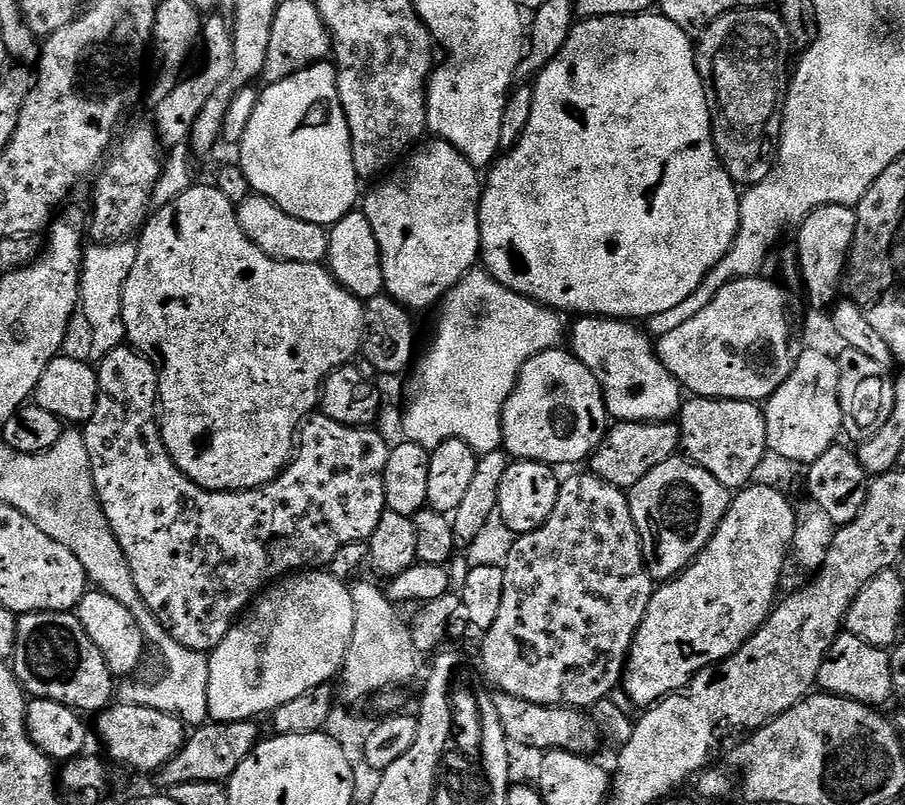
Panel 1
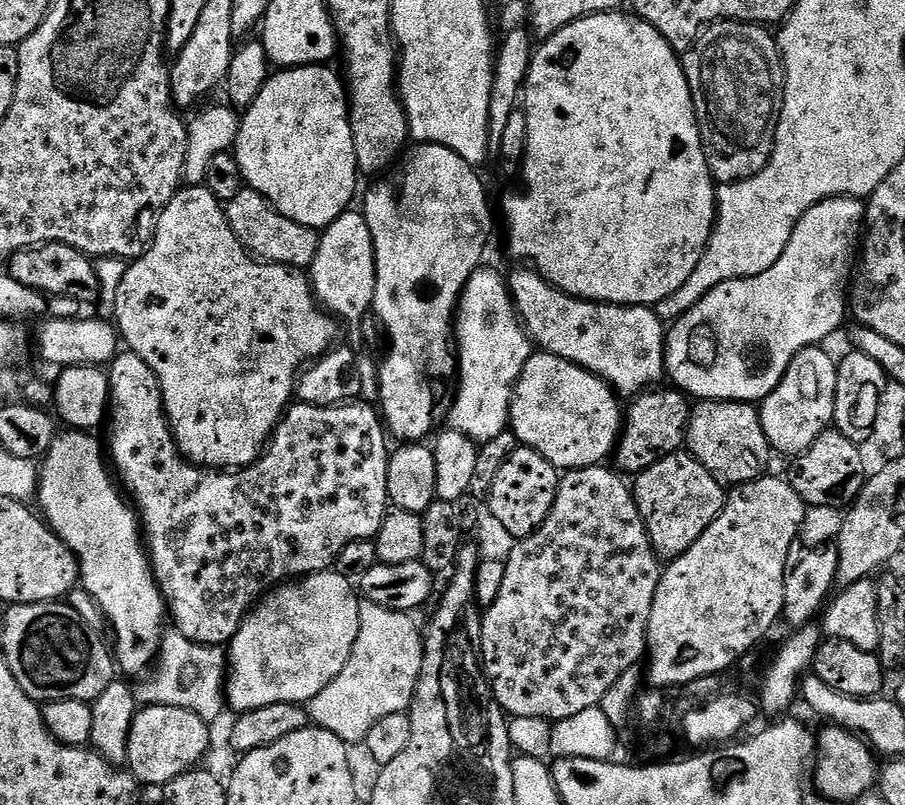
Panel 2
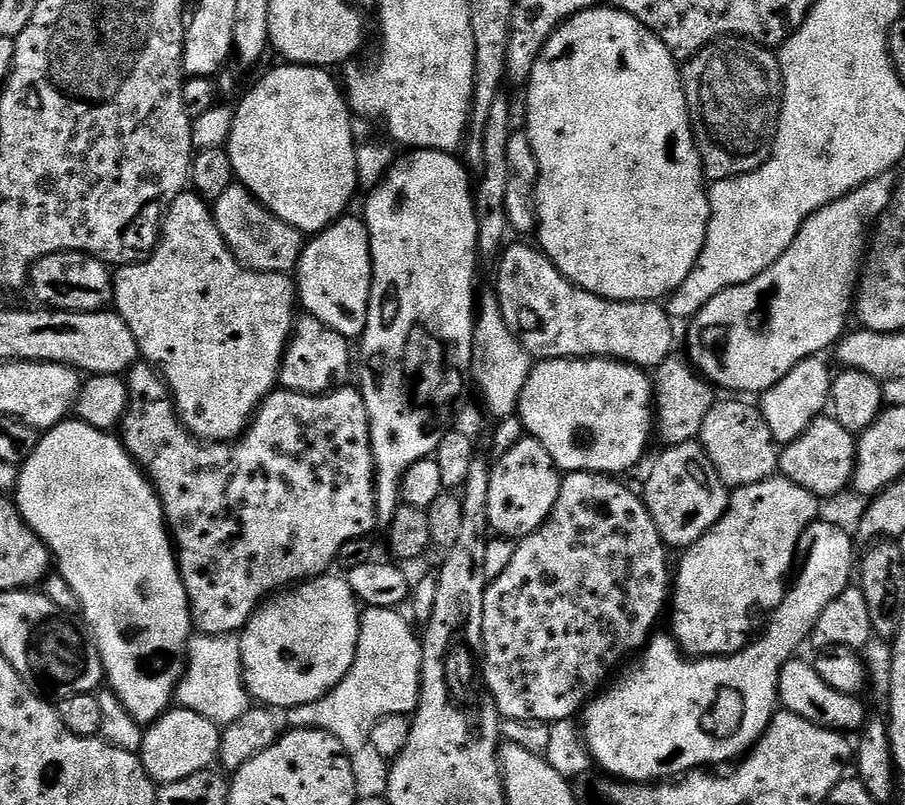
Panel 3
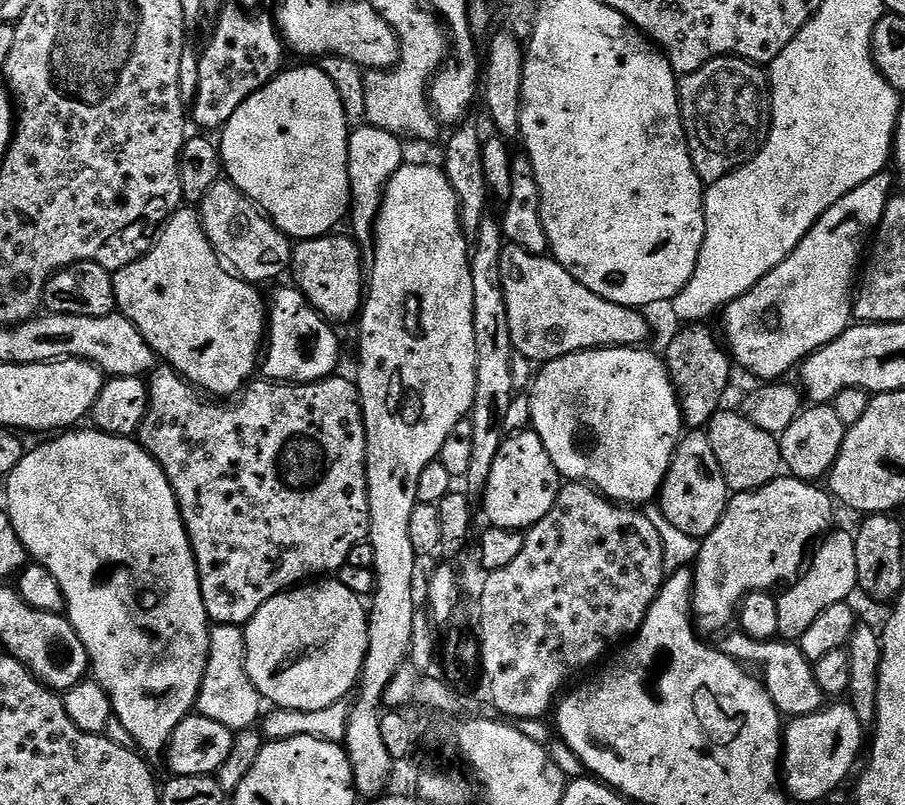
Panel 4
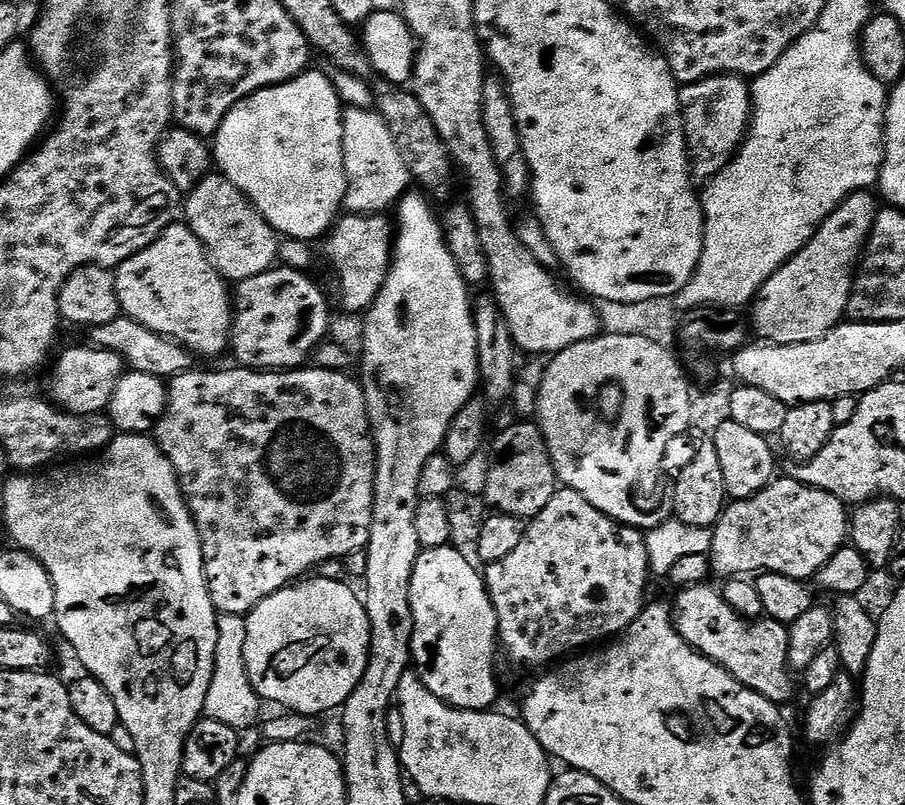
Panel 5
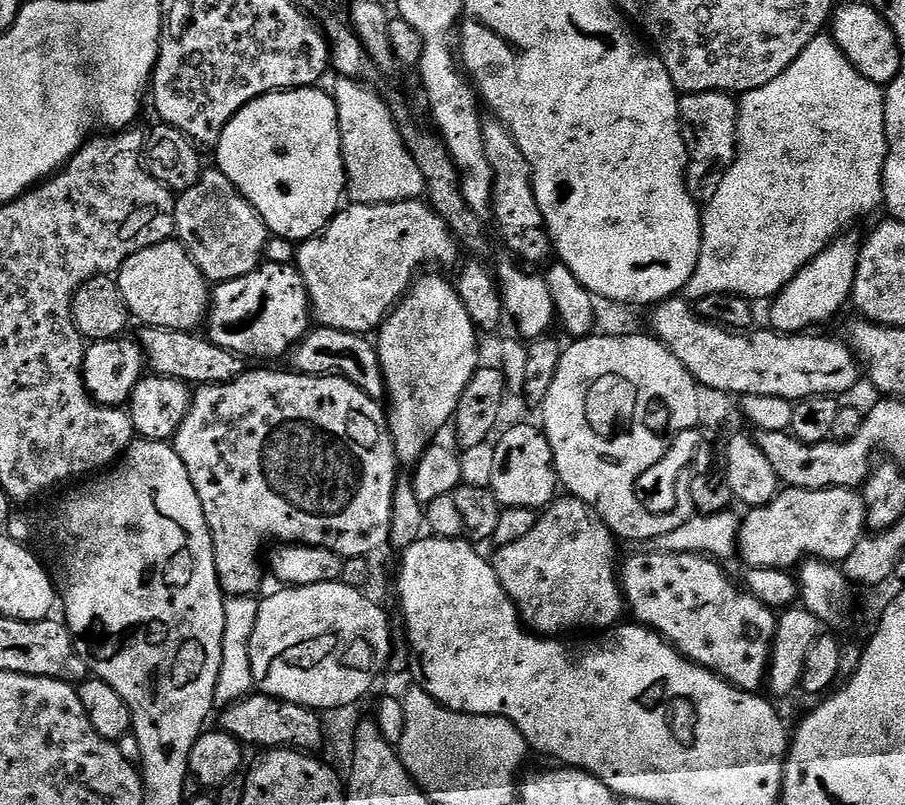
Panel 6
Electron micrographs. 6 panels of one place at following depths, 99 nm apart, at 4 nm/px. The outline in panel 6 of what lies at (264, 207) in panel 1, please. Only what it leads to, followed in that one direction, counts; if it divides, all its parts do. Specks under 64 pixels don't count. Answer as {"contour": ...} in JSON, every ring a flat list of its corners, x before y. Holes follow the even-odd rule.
{"contour":[[219,170,201,171,200,177,185,192,179,193,176,202,175,239,183,244,190,258,202,270,202,274,210,282,223,282,240,278,242,274,253,272,264,260,264,247,268,244,270,233,264,219,250,206,250,202,236,189]]}

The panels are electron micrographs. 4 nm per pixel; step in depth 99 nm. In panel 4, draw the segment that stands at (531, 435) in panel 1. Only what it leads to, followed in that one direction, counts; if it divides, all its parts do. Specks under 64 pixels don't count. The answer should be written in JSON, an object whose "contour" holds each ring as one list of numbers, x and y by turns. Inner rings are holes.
{"contour":[[644,346,634,348,587,348,574,354,566,354,562,358,554,358,543,365,544,368,535,373,531,381,530,410,532,411,531,431,542,438,542,446,546,446,546,454,550,454,550,462,560,471,561,477,568,482,583,482,592,485,596,491,607,496,609,500,625,506,644,506,657,499,660,495,660,487,664,484,664,479,668,473,668,467,672,461,672,455,676,453,676,445,682,439,685,431,684,414,682,411,682,401,676,394,676,388,672,384,672,379,668,373,668,368,659,355,656,356]]}

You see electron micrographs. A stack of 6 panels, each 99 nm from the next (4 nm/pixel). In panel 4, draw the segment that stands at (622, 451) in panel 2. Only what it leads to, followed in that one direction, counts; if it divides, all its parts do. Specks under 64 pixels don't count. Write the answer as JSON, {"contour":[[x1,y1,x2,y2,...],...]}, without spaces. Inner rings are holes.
{"contour":[[707,323,690,324,681,327,681,332,662,352,662,359,668,368,676,394,682,401,685,425,692,430,707,429,708,424,721,411,728,383,732,380,734,361,721,337,708,329]]}

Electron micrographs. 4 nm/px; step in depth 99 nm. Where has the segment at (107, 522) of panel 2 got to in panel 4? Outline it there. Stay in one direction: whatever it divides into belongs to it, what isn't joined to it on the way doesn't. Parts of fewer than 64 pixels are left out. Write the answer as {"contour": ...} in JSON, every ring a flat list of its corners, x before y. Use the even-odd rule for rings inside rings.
{"contour":[[68,430,63,434,53,435,45,444,36,449,25,451,22,462,14,466,14,470,6,477,8,484,8,505,6,511,18,538,29,557,43,566,60,584,64,592,66,615,74,626,78,638,82,638,82,646,86,646,90,661,91,675,106,690,112,700,114,716,121,720,130,732,136,748,145,757,153,758,165,751,172,740,174,730,197,707,200,687,207,670,210,654,211,634,208,611,200,589,200,575,196,569,196,559,190,546,190,538,186,526,182,522,180,507,176,501,174,490,156,459,135,439,127,436,111,436,99,430,80,432]]}

